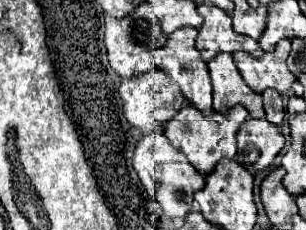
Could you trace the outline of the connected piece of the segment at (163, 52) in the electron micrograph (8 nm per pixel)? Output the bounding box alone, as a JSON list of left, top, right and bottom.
[154,27,212,113]

